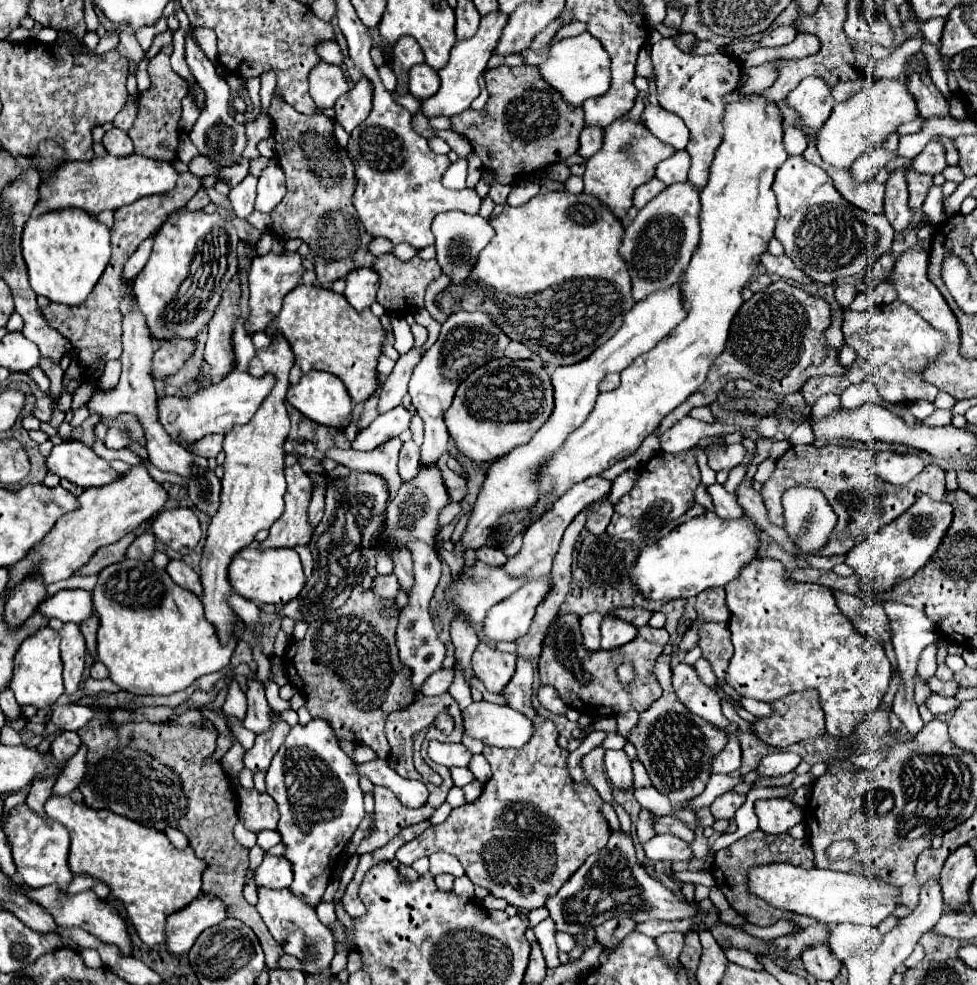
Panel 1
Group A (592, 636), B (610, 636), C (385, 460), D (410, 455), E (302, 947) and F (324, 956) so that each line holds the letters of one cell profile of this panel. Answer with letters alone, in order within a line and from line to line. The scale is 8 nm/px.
A
B
C
D
E F

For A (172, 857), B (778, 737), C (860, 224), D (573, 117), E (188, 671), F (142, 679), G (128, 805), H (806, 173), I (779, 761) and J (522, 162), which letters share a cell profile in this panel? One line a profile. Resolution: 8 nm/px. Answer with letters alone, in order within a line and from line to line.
A
B
C H
D J
E F
G
I

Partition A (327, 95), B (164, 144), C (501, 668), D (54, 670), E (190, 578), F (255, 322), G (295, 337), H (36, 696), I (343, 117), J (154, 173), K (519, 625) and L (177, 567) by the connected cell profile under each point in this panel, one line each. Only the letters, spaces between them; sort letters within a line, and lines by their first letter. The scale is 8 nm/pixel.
A
B
C
D H
E L
F
G
I
J
K

